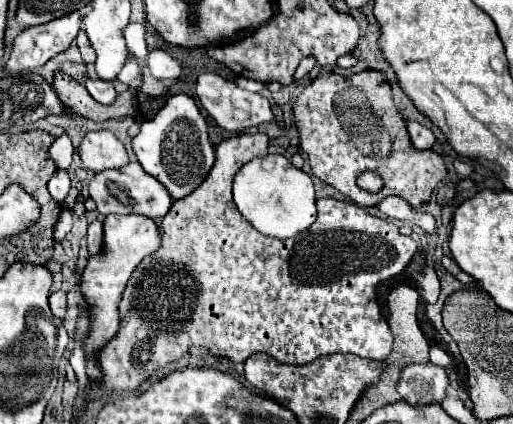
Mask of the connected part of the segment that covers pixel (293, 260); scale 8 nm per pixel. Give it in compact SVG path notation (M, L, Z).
M262 132L246 134L246 136L232 136L228 140L222 140L216 146L216 162L214 162L208 178L202 182L202 186L198 190L194 190L190 196L186 196L186 198L172 204L170 212L164 216L164 220L160 224L162 246L152 256L146 256L140 262L140 266L134 270L134 274L132 274L132 278L130 278L130 282L128 282L128 286L124 290L124 296L122 296L122 302L120 302L122 326L120 326L120 332L98 354L100 368L102 368L104 376L102 376L102 382L100 382L98 390L88 390L86 388L88 398L96 400L96 398L100 398L102 394L106 394L110 390L116 390L116 392L136 390L158 368L162 368L162 366L166 366L170 362L176 362L184 352L188 352L190 346L196 346L196 344L208 348L212 354L216 354L220 358L230 358L234 362L244 362L254 352L266 352L266 354L274 356L276 360L282 360L284 364L308 364L308 362L316 360L318 356L332 354L332 352L342 352L342 354L352 352L356 356L384 360L392 352L392 332L390 332L390 326L388 326L386 317L380 310L378 300L376 300L374 286L380 280L398 276L408 266L408 262L412 260L412 256L418 250L416 242L410 236L402 236L394 222L388 222L388 220L382 220L378 216L372 216L364 208L360 208L360 206L356 206L352 202L336 200L336 198L320 198L320 200L316 200L318 216L316 216L316 222L306 232L302 232L298 236L292 236L290 240L274 240L270 236L262 236L252 224L246 224L246 220L242 220L242 214L234 208L234 202L232 202L232 178L252 158L266 156L266 150L268 150L268 136L262 134Z

